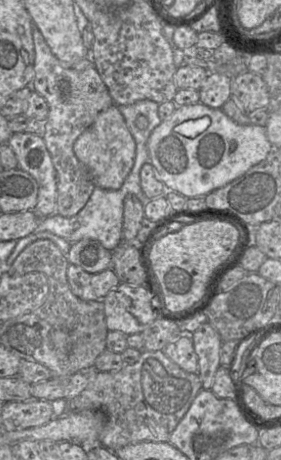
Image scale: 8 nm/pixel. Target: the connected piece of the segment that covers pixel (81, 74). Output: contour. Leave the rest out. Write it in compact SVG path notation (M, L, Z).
M34 25L32 34L35 77L31 87L45 98L49 107L48 117L44 121L43 139L56 170L57 214L72 217L86 205L95 188L89 173L74 153L74 142L92 125L101 111L114 103L91 58L71 67L65 66L55 57Z

